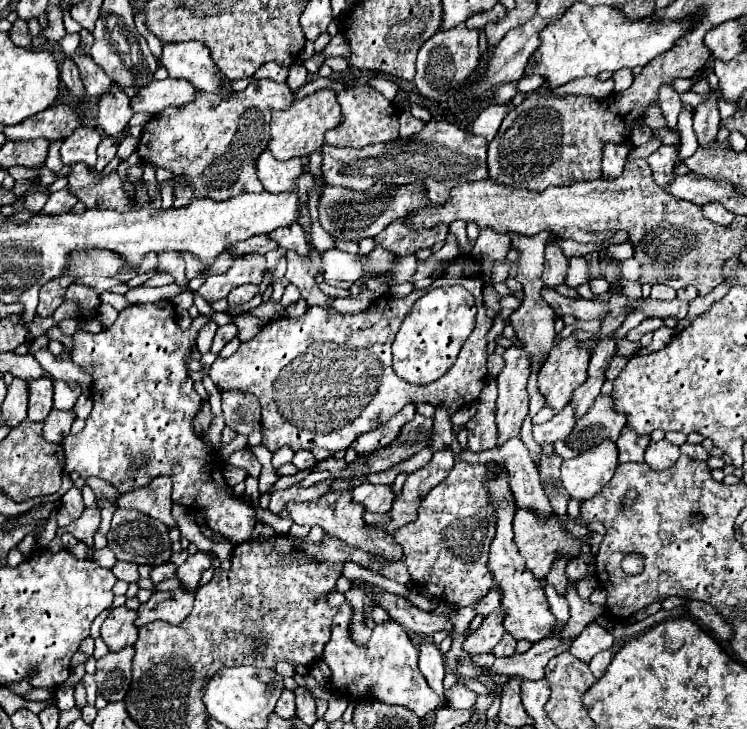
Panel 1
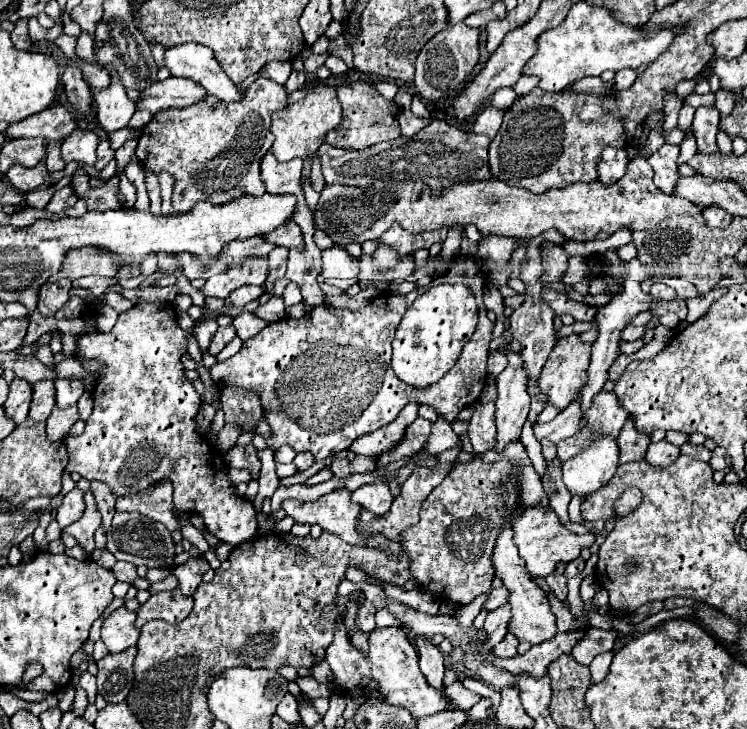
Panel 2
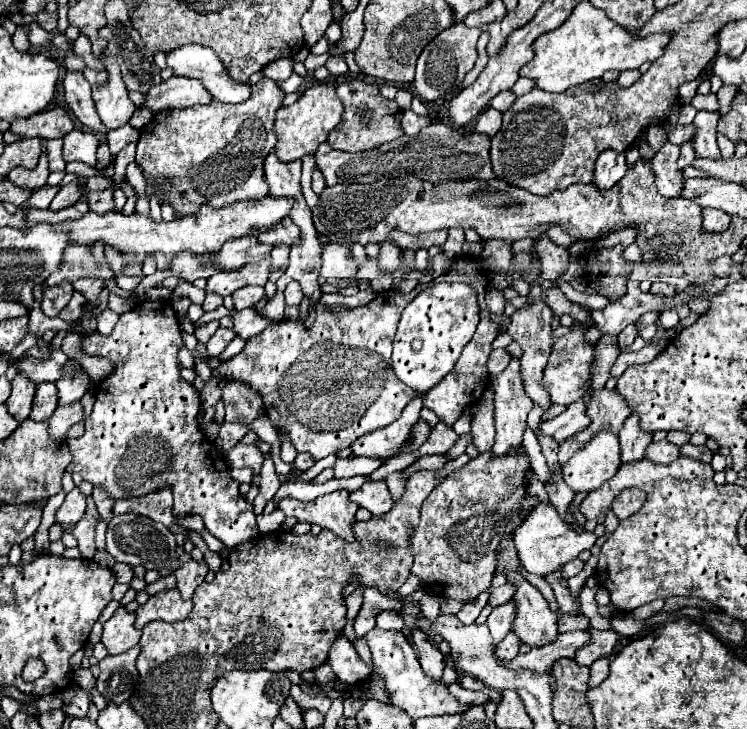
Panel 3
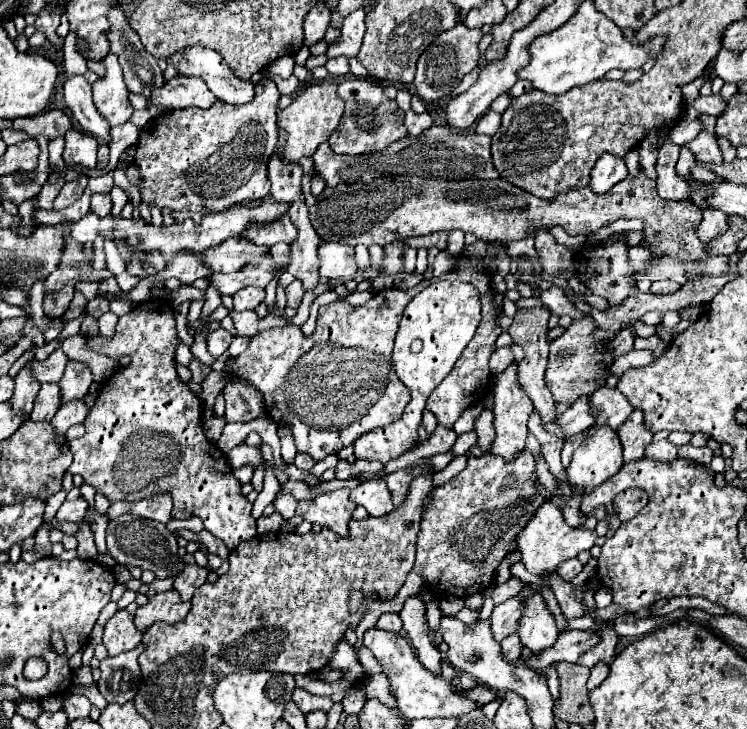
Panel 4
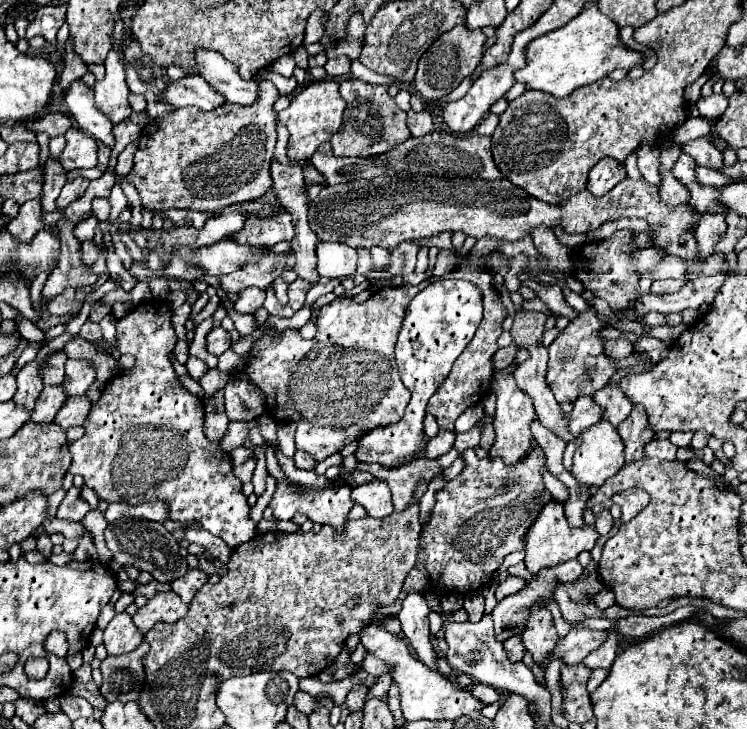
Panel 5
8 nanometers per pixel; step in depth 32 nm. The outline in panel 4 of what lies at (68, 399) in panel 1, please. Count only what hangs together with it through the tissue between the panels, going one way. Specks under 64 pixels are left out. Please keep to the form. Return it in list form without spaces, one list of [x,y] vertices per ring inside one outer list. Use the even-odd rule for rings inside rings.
[[[69,360],[66,364],[64,376],[60,380],[60,388],[62,388],[62,402],[74,400],[74,398],[84,398],[90,384],[92,384],[92,372],[86,364]]]

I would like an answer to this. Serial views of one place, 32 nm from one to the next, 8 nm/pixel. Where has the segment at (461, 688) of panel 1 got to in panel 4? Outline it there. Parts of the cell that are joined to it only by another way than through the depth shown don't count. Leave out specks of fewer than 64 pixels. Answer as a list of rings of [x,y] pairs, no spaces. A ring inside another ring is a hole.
[[[478,684],[476,688],[472,688],[472,690],[466,690],[466,694],[468,694],[468,698],[472,698],[474,702],[478,700],[480,706],[498,700],[498,694],[496,694],[496,692],[492,692],[492,690],[488,690],[488,686],[480,686],[480,684]]]

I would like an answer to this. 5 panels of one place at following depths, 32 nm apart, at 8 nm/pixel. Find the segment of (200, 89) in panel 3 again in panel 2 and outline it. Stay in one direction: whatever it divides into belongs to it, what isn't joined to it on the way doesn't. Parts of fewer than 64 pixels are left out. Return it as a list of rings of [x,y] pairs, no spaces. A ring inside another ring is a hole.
[[[170,76],[168,80],[152,84],[148,90],[144,90],[136,108],[150,110],[152,114],[156,114],[164,108],[192,106],[204,100],[204,94],[208,96],[208,92],[204,92],[204,88],[200,88],[200,84],[196,84],[194,80]]]

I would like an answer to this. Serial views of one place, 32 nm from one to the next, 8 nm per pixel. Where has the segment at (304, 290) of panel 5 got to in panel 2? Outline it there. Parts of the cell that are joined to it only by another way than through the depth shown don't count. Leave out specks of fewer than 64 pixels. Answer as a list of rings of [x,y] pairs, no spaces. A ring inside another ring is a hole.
[[[288,284],[286,290],[284,290],[284,302],[286,306],[294,306],[294,304],[300,304],[302,302],[302,294],[300,294],[300,288],[298,284]]]

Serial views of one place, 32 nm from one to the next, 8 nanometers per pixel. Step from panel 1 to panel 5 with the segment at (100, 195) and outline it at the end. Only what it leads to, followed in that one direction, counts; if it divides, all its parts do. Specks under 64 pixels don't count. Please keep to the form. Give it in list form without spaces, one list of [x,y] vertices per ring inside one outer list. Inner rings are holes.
[[[94,198],[94,202],[92,202],[92,212],[94,212],[94,216],[96,216],[100,222],[104,222],[104,220],[108,218],[108,212],[110,212],[110,202],[108,202],[108,198]]]

